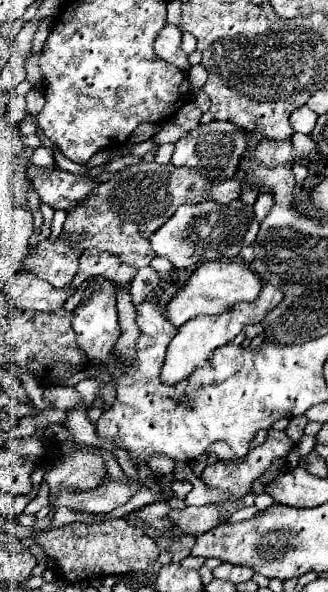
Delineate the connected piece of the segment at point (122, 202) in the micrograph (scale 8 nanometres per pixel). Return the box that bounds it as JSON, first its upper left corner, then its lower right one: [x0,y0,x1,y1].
[63,162,211,268]

